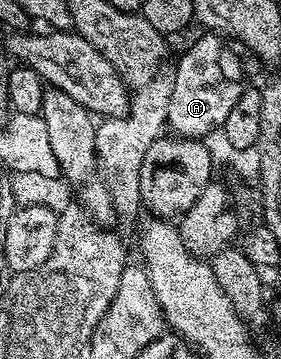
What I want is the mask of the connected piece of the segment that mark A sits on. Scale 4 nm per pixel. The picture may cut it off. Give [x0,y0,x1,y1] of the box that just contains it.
[166,31,247,140]

